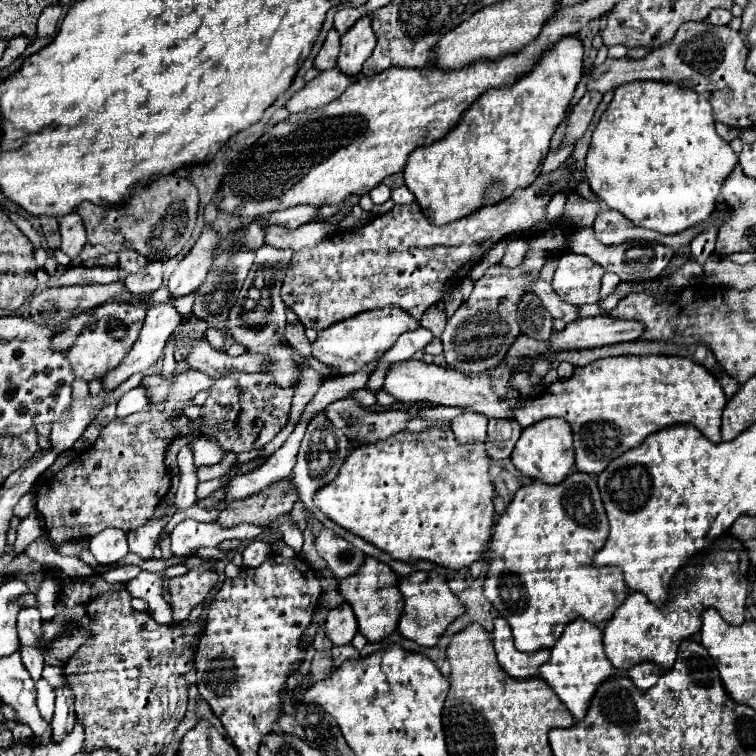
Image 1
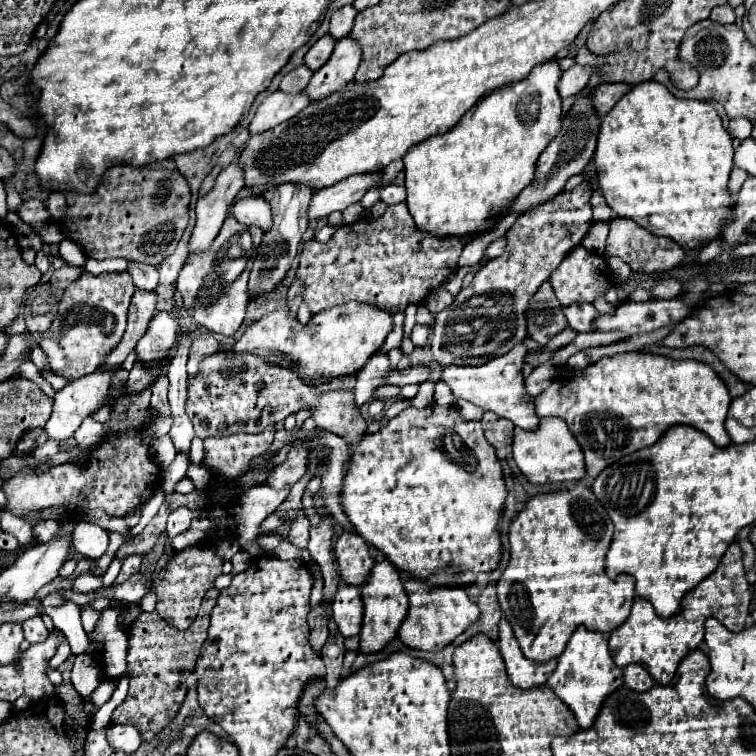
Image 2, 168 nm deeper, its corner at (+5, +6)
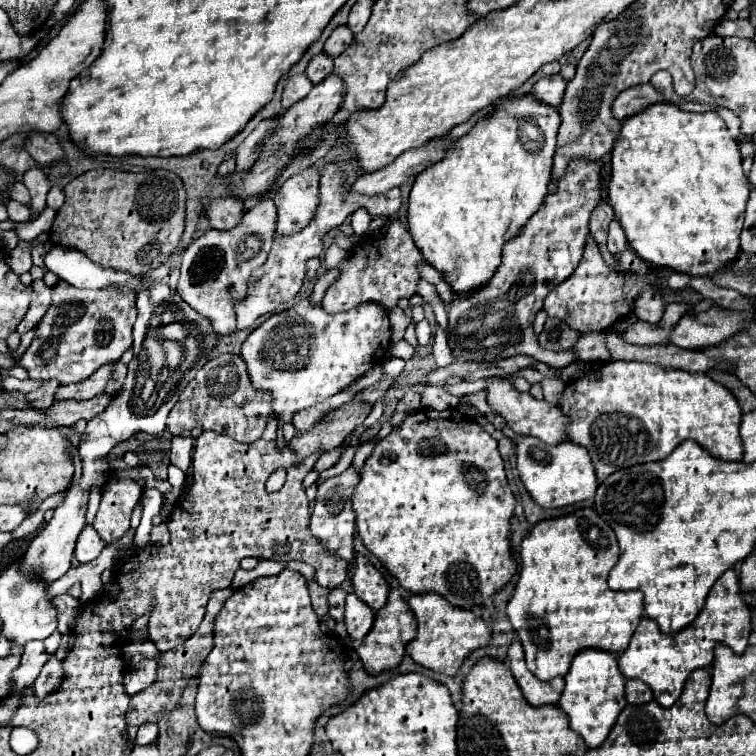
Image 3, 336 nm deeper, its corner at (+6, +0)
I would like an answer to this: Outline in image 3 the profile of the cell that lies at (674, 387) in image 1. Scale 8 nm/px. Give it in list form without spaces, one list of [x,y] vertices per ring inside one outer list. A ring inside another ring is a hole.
[[[614,360],[606,362],[600,368],[592,368],[584,374],[584,378],[570,382],[560,398],[560,408],[570,418],[566,426],[570,440],[578,446],[584,446],[590,452],[590,458],[594,460],[598,472],[598,480],[606,480],[612,472],[622,468],[664,460],[684,440],[698,442],[714,458],[726,462],[742,460],[744,456],[740,438],[742,408],[728,388],[714,382],[706,374],[662,368],[658,364]]]

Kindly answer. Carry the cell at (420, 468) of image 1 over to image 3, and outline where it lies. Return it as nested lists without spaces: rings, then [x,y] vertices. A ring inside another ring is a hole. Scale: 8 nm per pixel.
[[[422,408],[414,414],[410,414],[398,430],[392,430],[382,442],[376,444],[372,456],[366,460],[366,464],[362,468],[362,480],[360,480],[360,484],[354,492],[354,500],[352,500],[352,508],[356,512],[356,530],[360,534],[364,546],[388,568],[388,572],[400,582],[400,586],[412,594],[438,592],[452,606],[462,608],[462,610],[472,610],[474,606],[482,606],[490,596],[494,596],[498,590],[502,590],[516,574],[516,562],[510,552],[510,518],[514,516],[514,506],[516,506],[516,498],[514,498],[512,490],[508,488],[504,462],[498,452],[496,438],[492,434],[488,434],[478,422],[474,422],[466,416],[456,416],[450,410],[436,412],[430,408]]]

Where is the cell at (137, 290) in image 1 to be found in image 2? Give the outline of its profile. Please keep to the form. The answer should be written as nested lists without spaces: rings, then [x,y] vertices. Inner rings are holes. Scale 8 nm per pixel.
[[[137,288],[131,306],[129,306],[129,320],[127,320],[127,330],[119,342],[119,346],[107,356],[107,362],[103,366],[117,366],[127,358],[131,350],[135,350],[139,338],[145,334],[149,328],[149,322],[157,314],[157,292],[155,290],[141,290]]]

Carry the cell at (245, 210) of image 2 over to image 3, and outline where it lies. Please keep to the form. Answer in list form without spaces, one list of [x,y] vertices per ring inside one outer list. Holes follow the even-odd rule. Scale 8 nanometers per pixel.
[[[212,198],[204,216],[216,230],[232,230],[242,220],[242,202],[234,198]]]

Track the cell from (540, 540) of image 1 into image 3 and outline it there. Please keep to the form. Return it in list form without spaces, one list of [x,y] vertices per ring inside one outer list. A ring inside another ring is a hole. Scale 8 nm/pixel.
[[[582,508],[564,518],[542,520],[530,530],[530,536],[522,540],[522,570],[506,612],[524,646],[526,664],[538,680],[548,682],[556,676],[566,676],[572,658],[584,648],[616,654],[628,648],[634,630],[644,616],[644,596],[642,592],[614,592],[608,588],[608,572],[618,562],[618,556],[620,552],[614,530],[592,508]]]

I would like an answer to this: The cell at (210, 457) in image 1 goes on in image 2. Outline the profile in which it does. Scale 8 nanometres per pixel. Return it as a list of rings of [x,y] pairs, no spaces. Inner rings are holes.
[[[193,438],[191,442],[191,462],[195,466],[203,464],[203,440],[201,438]]]

